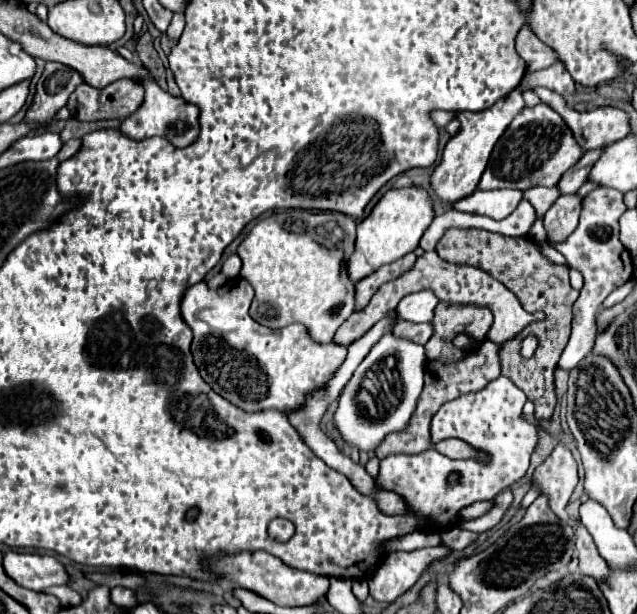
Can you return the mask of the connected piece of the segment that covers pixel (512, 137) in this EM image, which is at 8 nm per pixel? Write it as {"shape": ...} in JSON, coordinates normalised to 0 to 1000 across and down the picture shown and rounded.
{"shape":[[[846,168],[824,174],[805,200],[796,207],[790,223],[780,230],[768,269],[752,295],[752,308],[834,308],[834,305],[871,305],[884,282],[896,275],[915,252],[890,200],[862,171]]]}

